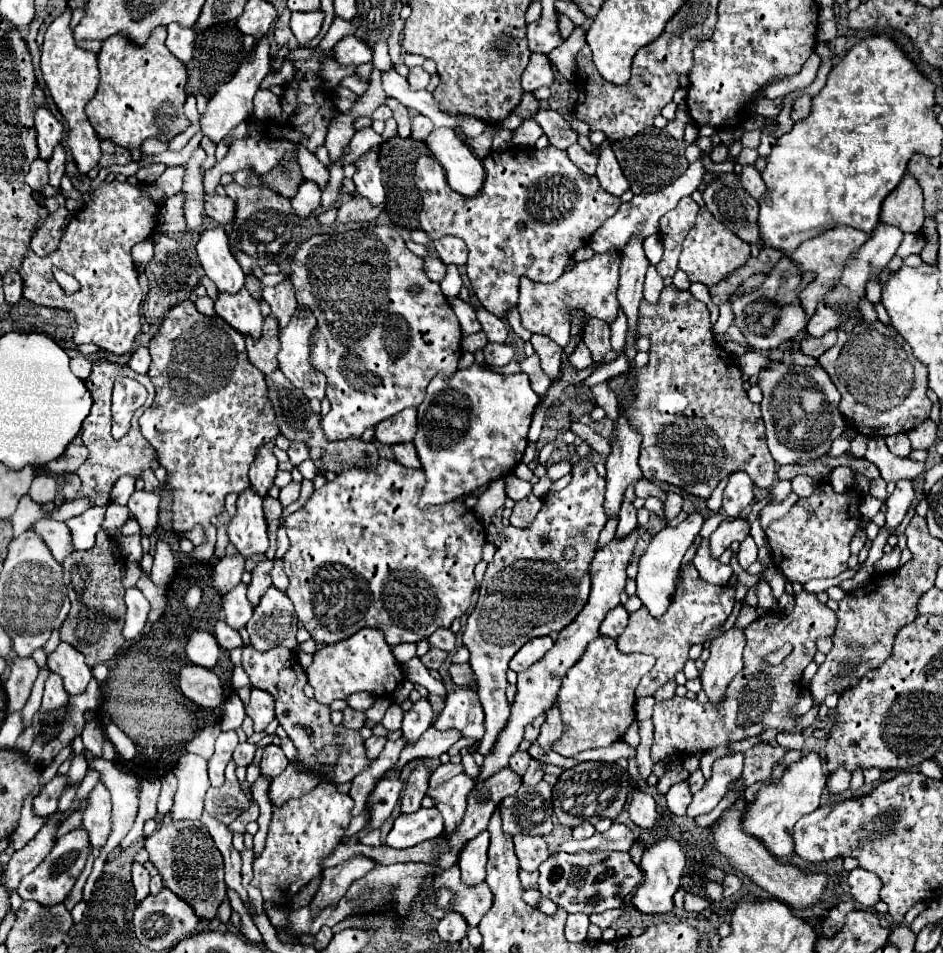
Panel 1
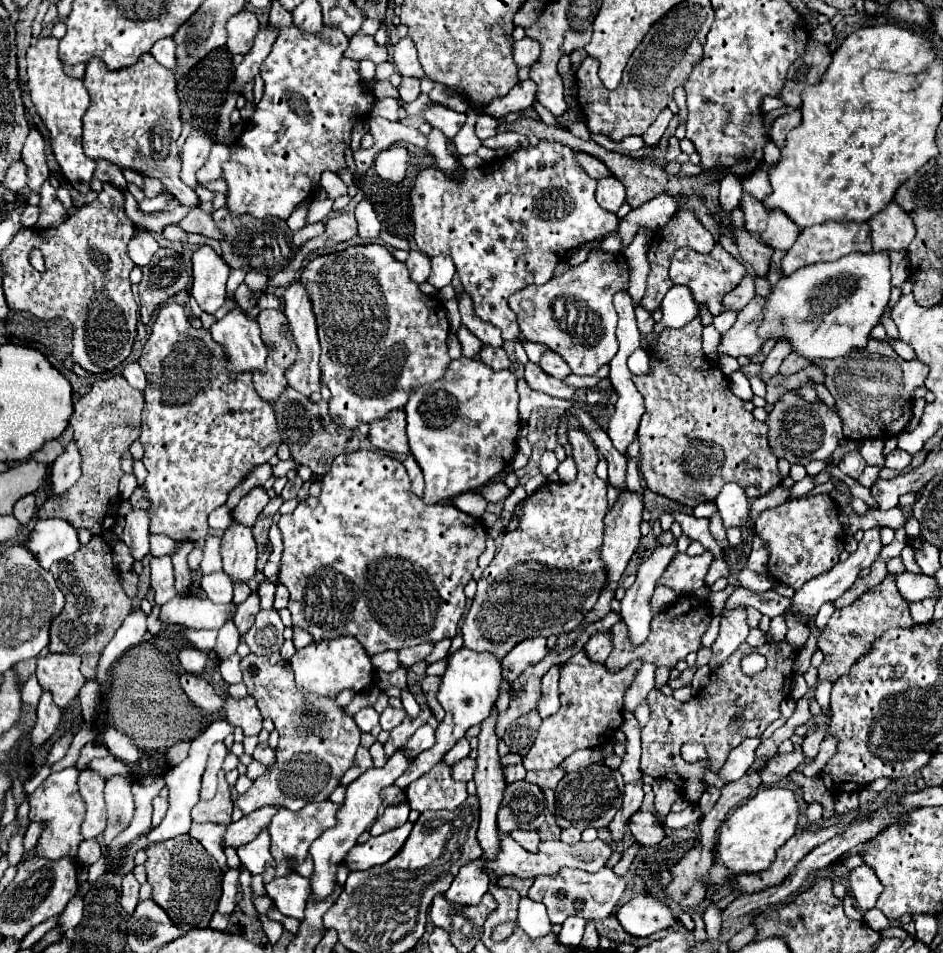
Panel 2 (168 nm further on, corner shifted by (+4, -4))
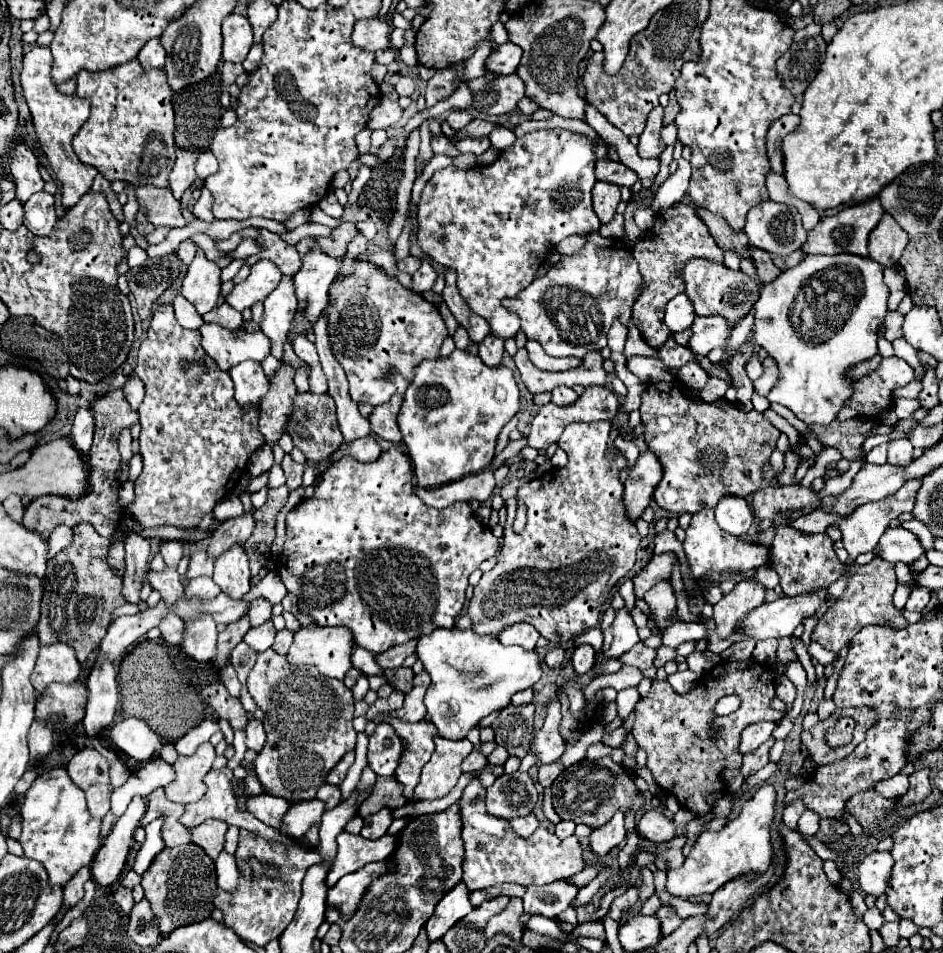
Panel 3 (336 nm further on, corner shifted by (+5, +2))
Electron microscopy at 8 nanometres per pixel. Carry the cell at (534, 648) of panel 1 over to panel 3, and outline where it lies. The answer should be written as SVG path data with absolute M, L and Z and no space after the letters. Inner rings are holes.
M514 624L510 628L506 628L498 640L504 644L504 646L510 646L510 644L518 644L522 648L528 648L528 650L534 650L536 648L536 642L538 642L540 634L536 632L534 626L530 624Z

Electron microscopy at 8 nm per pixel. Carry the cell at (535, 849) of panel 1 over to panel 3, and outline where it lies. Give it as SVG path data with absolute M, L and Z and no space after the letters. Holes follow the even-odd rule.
M528 814L528 816L522 816L522 818L514 818L514 820L510 820L510 824L512 824L514 832L518 836L522 836L522 838L532 836L534 830L538 828L538 820L536 820L534 814Z

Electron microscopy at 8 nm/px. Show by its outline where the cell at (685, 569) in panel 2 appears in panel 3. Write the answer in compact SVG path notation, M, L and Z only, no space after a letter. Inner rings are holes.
M666 552L666 554L656 554L650 564L640 572L636 574L632 580L634 580L634 586L636 586L636 596L642 598L654 584L658 582L664 582L664 580L670 580L672 576L672 570L674 566L678 564L678 558L674 552Z

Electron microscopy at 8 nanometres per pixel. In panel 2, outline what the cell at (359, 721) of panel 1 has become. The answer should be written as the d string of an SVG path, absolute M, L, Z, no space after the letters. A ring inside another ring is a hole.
M363 708L363 710L359 710L353 718L355 718L357 726L359 726L363 732L369 732L371 728L375 728L375 726L379 724L379 714L375 712L375 708Z

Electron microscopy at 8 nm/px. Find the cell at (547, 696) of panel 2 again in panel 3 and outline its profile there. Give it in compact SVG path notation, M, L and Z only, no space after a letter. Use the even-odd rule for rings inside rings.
M550 646L550 650L546 652L544 662L546 662L550 668L558 668L558 666L562 666L564 656L566 656L564 648L560 648L560 646Z

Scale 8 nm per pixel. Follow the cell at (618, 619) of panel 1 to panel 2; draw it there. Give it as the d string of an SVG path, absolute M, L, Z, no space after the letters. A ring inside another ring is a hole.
M595 634L589 638L589 642L585 644L585 654L593 660L593 662L605 662L607 656L611 652L611 640L609 634Z

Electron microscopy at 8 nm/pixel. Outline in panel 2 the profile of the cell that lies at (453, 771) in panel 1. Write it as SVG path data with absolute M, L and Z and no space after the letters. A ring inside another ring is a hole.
M465 758L457 764L453 764L453 780L469 782L469 780L473 780L473 772L475 772L475 760L473 758Z

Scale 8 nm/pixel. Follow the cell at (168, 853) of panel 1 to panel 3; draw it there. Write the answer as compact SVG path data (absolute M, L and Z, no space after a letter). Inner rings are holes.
M192 842L176 848L164 848L142 874L140 884L146 892L146 900L152 904L152 910L158 916L158 928L162 928L162 936L180 926L206 920L214 910L214 896L218 890L214 860Z

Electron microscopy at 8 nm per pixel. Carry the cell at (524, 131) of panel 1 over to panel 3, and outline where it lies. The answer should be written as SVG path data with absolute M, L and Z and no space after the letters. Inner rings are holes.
M488 136L484 138L462 138L458 142L458 150L460 152L472 152L472 154L482 154L490 148L490 140Z

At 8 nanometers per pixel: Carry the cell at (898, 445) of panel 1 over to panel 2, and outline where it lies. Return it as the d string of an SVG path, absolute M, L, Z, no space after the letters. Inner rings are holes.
M893 450L887 458L885 458L885 466L891 468L891 470L897 470L897 472L903 472L905 468L909 468L911 464L911 454L903 452L903 450Z

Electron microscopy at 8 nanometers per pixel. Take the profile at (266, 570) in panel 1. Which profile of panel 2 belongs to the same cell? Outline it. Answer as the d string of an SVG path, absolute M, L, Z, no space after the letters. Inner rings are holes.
M251 592L251 596L243 604L237 606L237 614L233 618L241 636L245 636L247 630L253 626L257 612L259 612L259 596L257 596L257 592Z

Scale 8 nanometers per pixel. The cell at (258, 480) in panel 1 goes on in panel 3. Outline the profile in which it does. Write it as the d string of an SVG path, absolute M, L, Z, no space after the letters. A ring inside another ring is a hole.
M244 512L244 516L218 524L218 528L214 530L214 536L208 544L208 554L216 558L218 554L224 552L224 548L230 548L230 544L244 542L252 534L252 530L254 530L252 512Z

